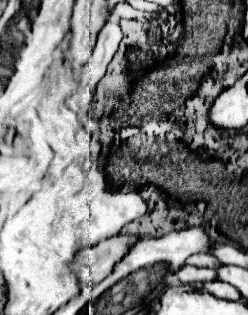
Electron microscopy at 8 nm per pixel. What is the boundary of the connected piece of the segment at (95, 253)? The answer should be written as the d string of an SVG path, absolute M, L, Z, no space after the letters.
M131 236L107 238L107 240L99 242L97 246L77 252L69 266L71 266L73 274L77 276L77 280L81 280L83 286L97 284L105 276L109 276L113 264L117 264L117 260L121 256L125 256L125 248L129 248L129 244L133 244L133 240L137 240L137 238L131 238Z

